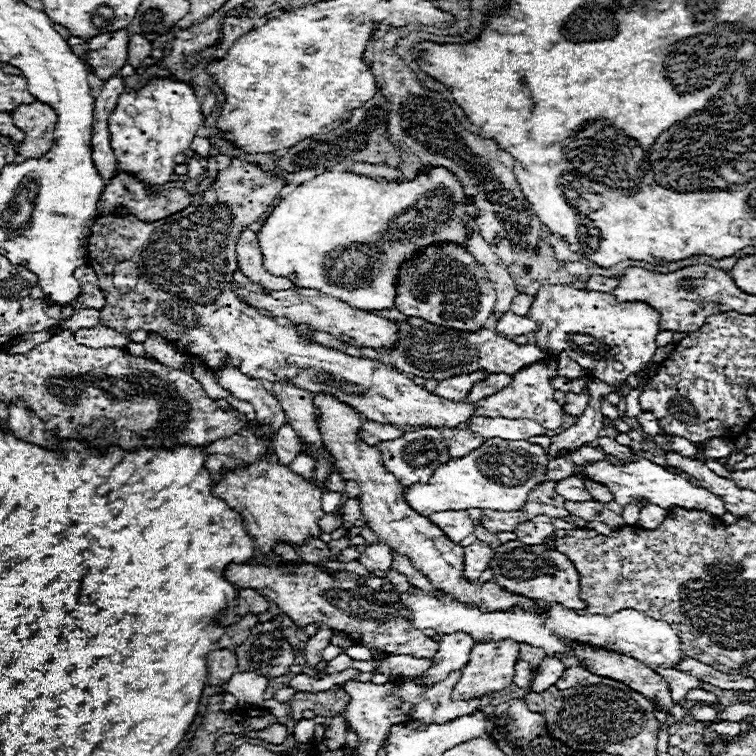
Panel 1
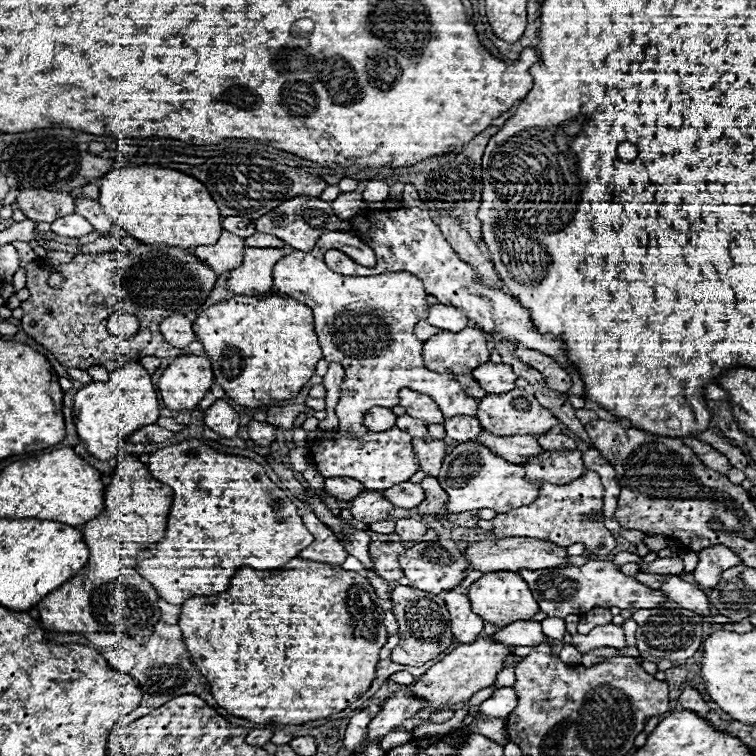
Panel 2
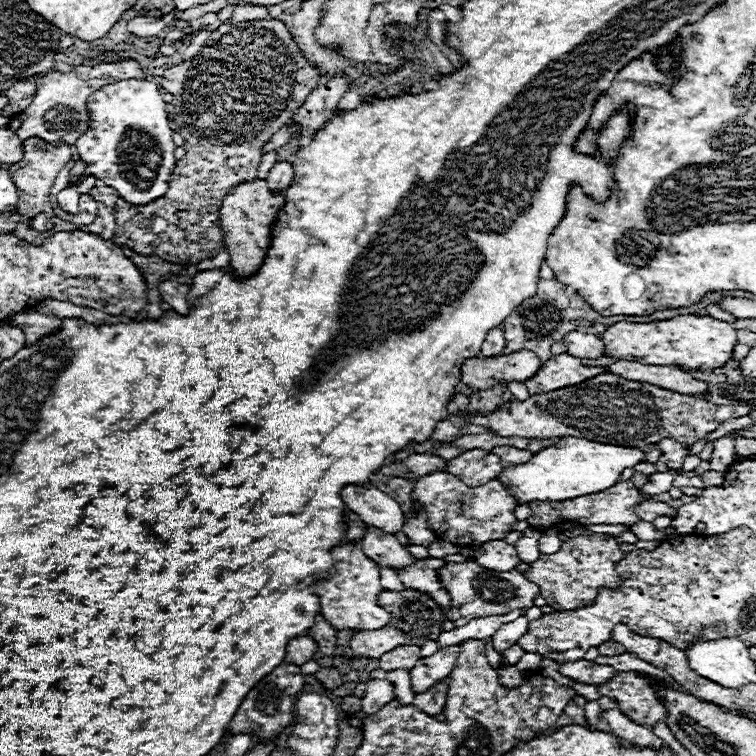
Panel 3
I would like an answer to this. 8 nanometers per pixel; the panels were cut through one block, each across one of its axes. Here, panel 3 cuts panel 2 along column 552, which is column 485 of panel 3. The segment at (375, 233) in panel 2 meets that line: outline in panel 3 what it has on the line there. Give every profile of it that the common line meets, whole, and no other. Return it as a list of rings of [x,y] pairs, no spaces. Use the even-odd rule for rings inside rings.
[[[492,328],[488,334],[486,334],[486,340],[482,344],[482,356],[484,358],[490,358],[490,356],[500,356],[502,350],[506,348],[506,340],[504,340],[504,332],[502,328]]]

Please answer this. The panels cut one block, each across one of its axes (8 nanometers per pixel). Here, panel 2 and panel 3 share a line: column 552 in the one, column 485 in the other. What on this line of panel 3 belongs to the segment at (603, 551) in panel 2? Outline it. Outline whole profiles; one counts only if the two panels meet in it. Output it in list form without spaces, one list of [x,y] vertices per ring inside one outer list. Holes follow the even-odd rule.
[[[436,472],[418,478],[410,498],[418,500],[426,508],[428,524],[434,530],[434,534],[440,540],[452,542],[456,546],[476,548],[490,540],[504,540],[506,534],[512,532],[514,524],[518,522],[518,518],[514,516],[518,500],[514,500],[498,480],[472,488],[458,480],[458,476],[454,474]]]

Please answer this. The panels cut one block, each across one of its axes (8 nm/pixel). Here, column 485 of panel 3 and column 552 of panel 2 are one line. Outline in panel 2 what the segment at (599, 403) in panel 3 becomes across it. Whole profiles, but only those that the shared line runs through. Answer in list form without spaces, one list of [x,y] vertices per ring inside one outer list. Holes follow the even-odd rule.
[[[514,388],[506,394],[486,394],[484,398],[480,398],[476,418],[480,420],[482,428],[494,436],[518,436],[518,434],[540,436],[542,432],[548,432],[552,426],[558,424],[558,418],[554,418],[550,410],[542,408],[534,398],[534,394],[522,388]]]

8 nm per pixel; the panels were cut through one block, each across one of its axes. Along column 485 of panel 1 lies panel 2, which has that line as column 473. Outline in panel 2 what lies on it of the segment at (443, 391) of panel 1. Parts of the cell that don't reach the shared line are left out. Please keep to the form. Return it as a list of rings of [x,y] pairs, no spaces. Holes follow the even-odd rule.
[[[492,362],[476,368],[472,376],[486,392],[510,392],[510,388],[514,388],[514,382],[518,378],[510,366],[492,364]]]

